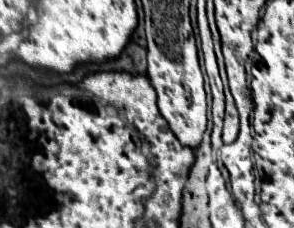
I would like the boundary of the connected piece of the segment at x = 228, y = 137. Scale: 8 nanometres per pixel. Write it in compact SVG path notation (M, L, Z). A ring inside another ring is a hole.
M225 109L225 127L223 127L223 141L231 143L235 141L239 133L239 115L237 109Z

